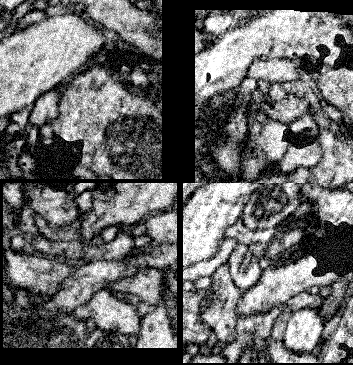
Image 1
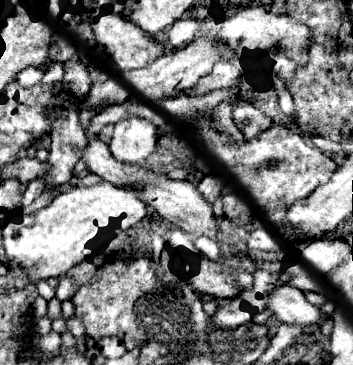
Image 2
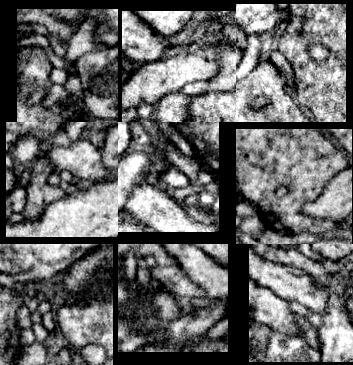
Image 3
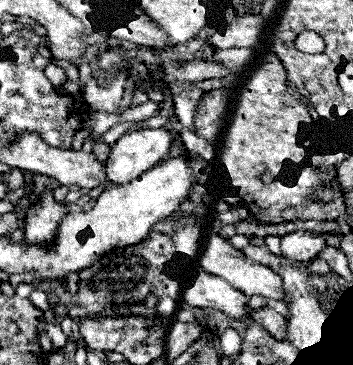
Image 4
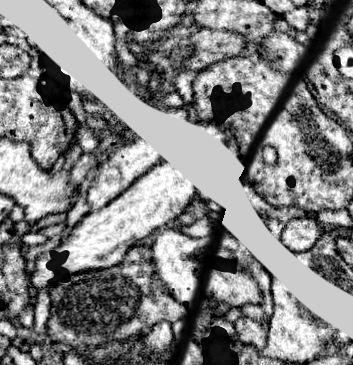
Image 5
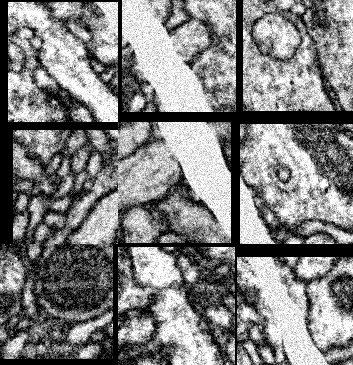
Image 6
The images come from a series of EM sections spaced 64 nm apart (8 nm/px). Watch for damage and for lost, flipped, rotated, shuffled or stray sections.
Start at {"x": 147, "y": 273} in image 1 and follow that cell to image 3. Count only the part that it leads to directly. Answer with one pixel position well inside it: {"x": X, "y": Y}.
{"x": 151, "y": 208}

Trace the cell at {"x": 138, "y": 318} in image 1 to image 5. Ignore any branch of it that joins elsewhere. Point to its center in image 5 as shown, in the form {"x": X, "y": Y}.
{"x": 174, "y": 252}

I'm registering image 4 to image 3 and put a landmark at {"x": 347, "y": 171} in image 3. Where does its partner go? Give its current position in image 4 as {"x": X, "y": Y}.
{"x": 341, "y": 162}

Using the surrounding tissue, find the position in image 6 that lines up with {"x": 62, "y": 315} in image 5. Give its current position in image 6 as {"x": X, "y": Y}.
{"x": 51, "y": 285}

